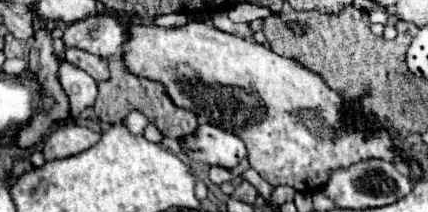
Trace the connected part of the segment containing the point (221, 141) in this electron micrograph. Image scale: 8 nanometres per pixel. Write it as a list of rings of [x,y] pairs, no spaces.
[[[209,123],[199,125],[193,135],[181,137],[179,145],[193,161],[223,169],[235,169],[239,161],[247,157],[245,143],[237,135],[221,131]]]

